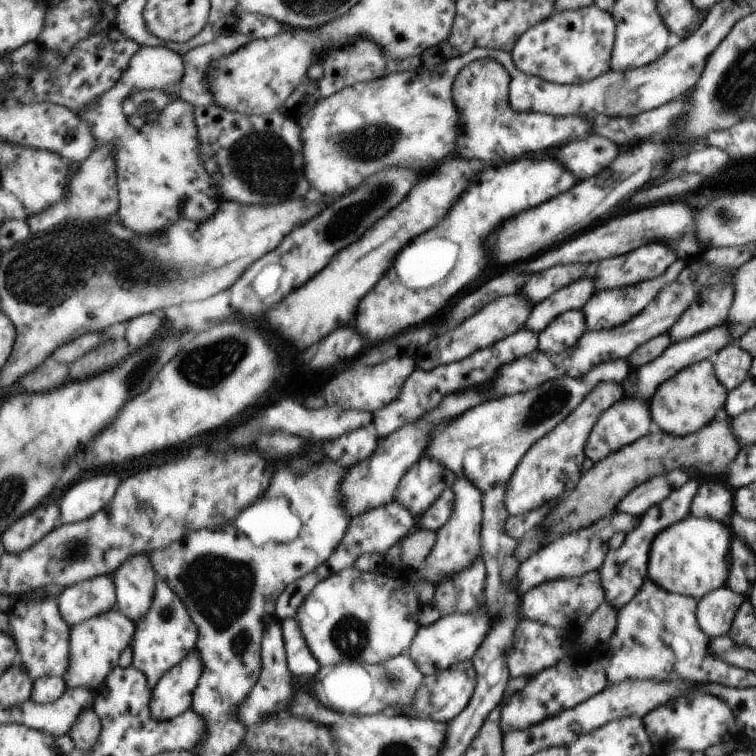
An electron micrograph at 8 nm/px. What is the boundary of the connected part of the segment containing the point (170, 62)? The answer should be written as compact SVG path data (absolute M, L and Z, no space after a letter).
M143 47L130 62L129 68L121 80L108 90L96 102L88 105L85 111L77 112L93 129L96 146L111 145L116 150L116 167L118 170L118 187L120 190L120 209L117 218L125 226L144 235L156 235L167 230L179 220L206 221L214 216L221 208L224 200L218 182L208 171L201 158L202 140L196 123L195 107L185 100L173 100L165 106L153 122L139 123L143 130L133 128L133 120L129 124L127 116L123 114L123 102L139 90L158 88L165 91L179 85L185 76L186 64L184 58L177 51L167 47Z

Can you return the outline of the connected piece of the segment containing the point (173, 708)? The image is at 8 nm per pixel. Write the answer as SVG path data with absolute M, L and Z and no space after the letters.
M195 651L159 681L151 701L155 719L170 721L193 708L194 692L199 686L203 669L201 654Z

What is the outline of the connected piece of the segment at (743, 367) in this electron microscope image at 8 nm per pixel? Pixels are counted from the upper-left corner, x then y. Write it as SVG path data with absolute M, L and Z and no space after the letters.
M731 343L716 352L713 362L718 381L730 391L749 376L753 356L737 344Z

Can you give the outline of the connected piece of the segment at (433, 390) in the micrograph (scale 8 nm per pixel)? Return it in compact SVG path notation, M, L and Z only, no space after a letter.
M523 328L506 336L501 341L494 342L493 345L485 349L479 349L477 352L471 353L469 357L462 358L461 361L441 365L430 371L415 368L414 372L406 378L406 382L399 390L398 396L388 405L372 414L370 429L377 438L386 437L399 427L409 424L409 422L415 422L426 412L435 408L445 394L457 392L457 390L463 390L463 388L481 387L484 383L494 378L501 365L509 364L512 360L528 355L537 350L537 348L538 340L536 334Z

